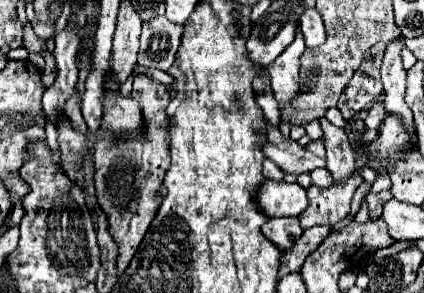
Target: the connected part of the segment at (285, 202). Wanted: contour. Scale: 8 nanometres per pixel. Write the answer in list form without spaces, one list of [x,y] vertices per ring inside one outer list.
[[[268,180],[262,184],[258,192],[258,208],[266,212],[266,216],[300,216],[308,206],[306,190],[296,182],[274,182]]]

